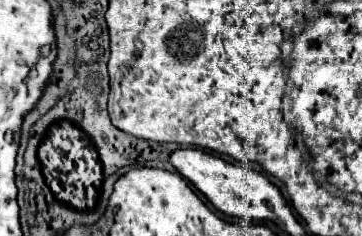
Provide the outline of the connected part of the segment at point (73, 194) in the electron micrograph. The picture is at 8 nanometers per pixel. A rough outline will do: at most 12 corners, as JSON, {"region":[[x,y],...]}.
{"region":[[69,121],[39,147],[57,201],[95,209],[103,169],[93,143]]}

